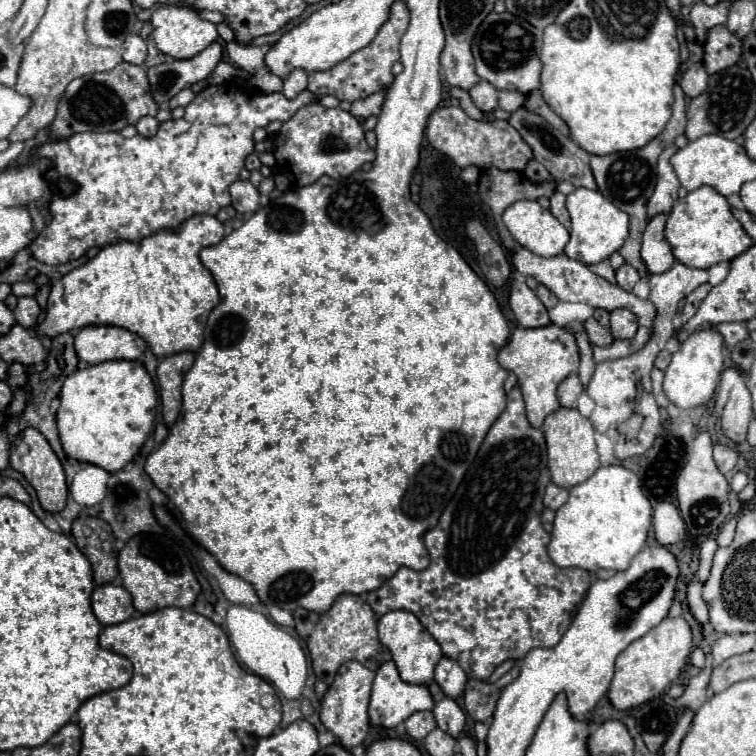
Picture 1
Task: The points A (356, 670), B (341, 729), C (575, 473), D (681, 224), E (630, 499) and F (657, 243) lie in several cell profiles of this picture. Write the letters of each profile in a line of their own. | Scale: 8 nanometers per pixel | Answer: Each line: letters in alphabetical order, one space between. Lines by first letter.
A B
C
D
E
F

